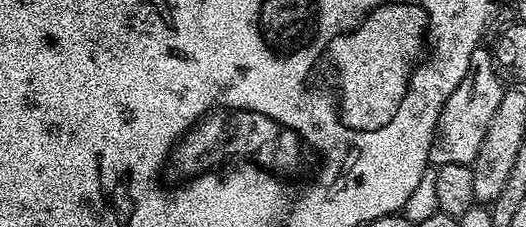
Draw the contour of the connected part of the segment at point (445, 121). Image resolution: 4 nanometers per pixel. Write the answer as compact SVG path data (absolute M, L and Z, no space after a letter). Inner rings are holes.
M477 46L474 54L470 54L470 66L466 78L458 82L458 87L440 108L440 117L436 123L436 133L430 146L429 161L433 165L467 164L471 165L478 158L478 150L482 147L482 138L486 138L486 129L490 127L490 118L498 111L498 102L502 102L502 94L506 84L500 81L501 73L493 53Z

